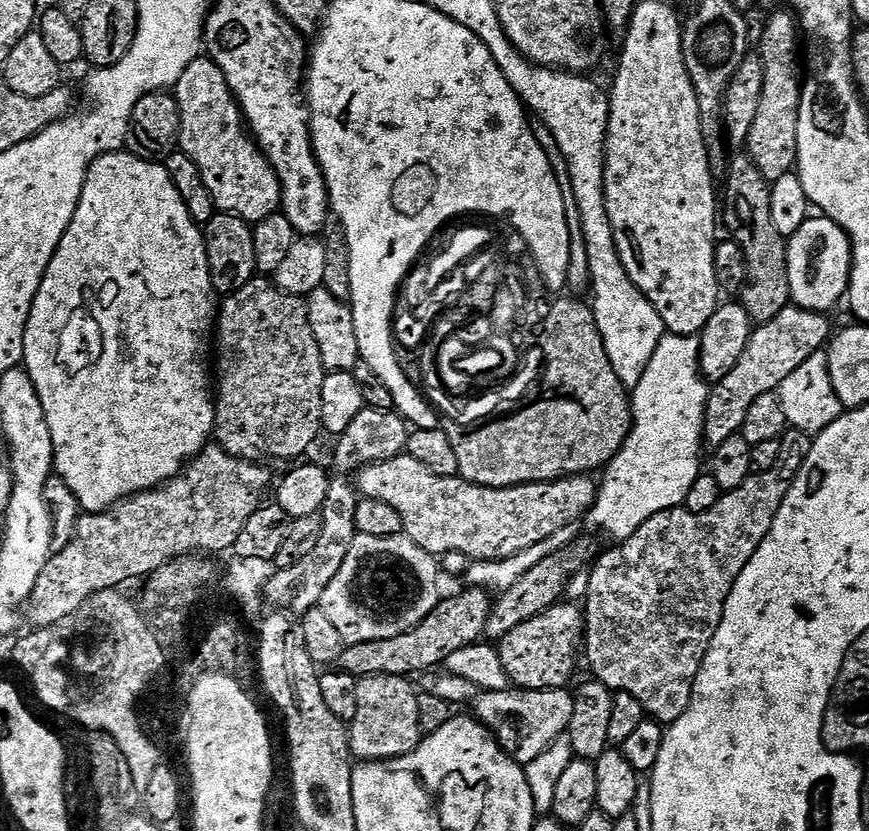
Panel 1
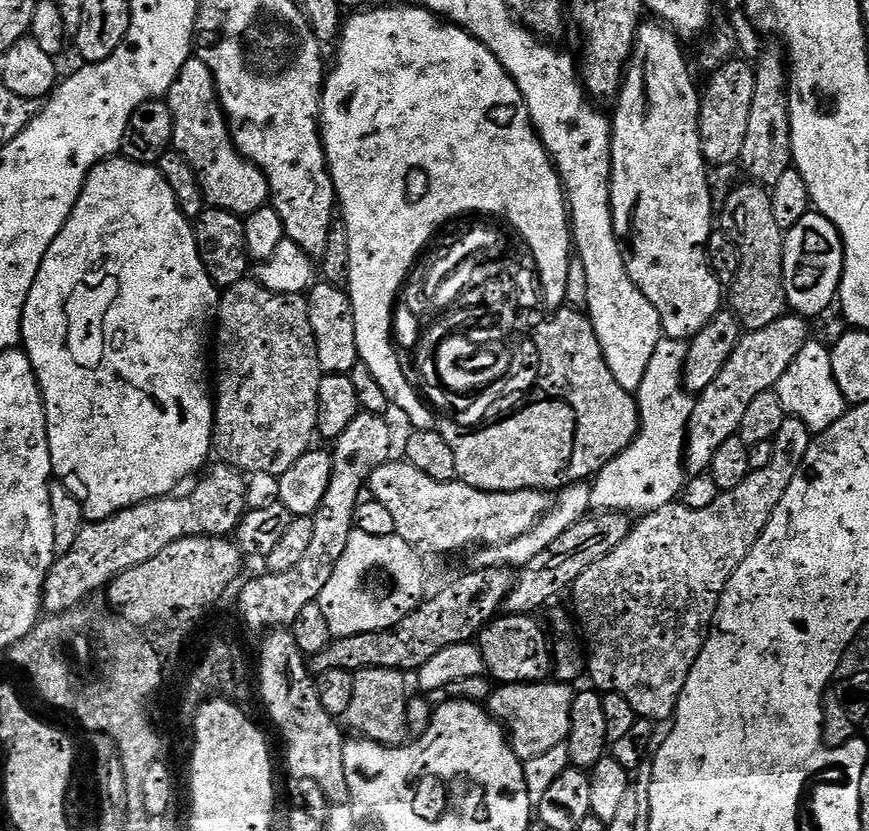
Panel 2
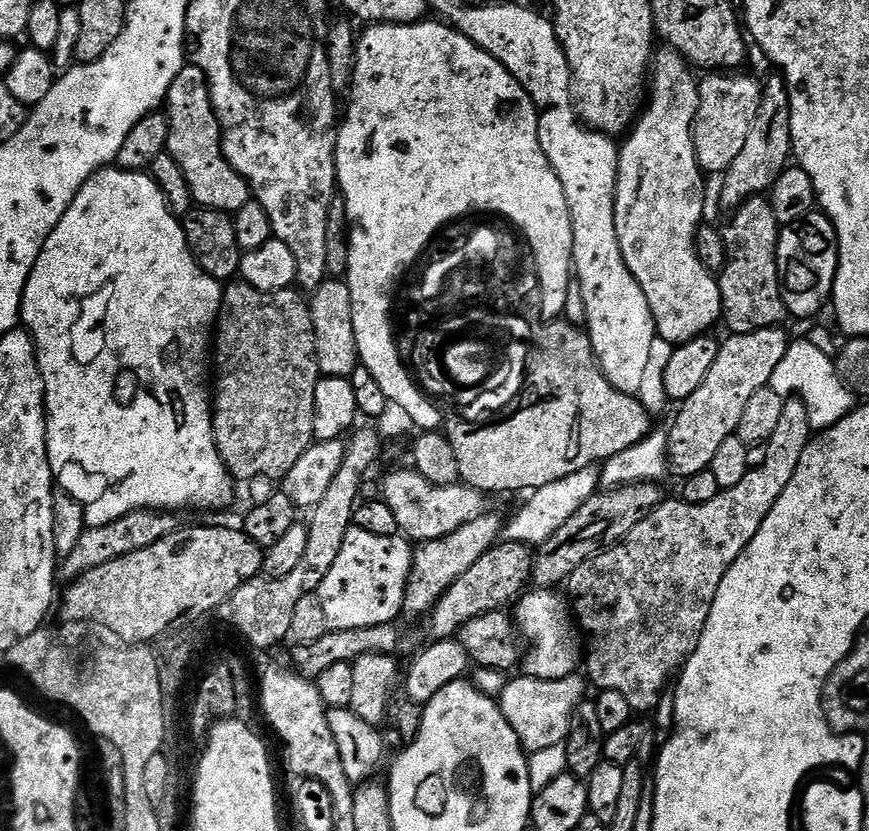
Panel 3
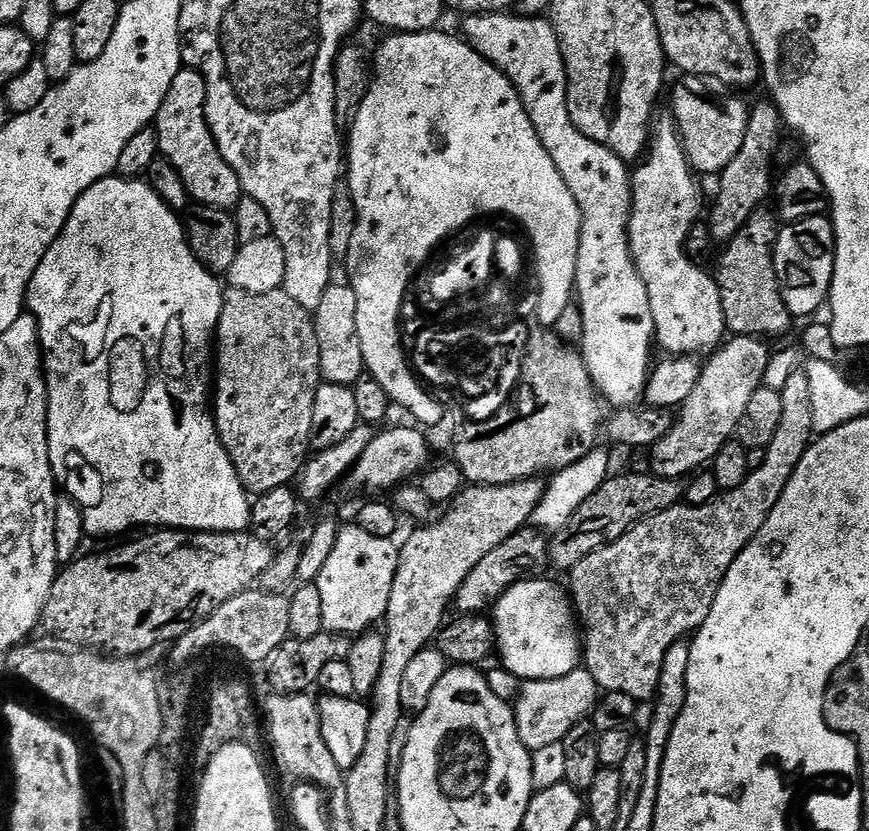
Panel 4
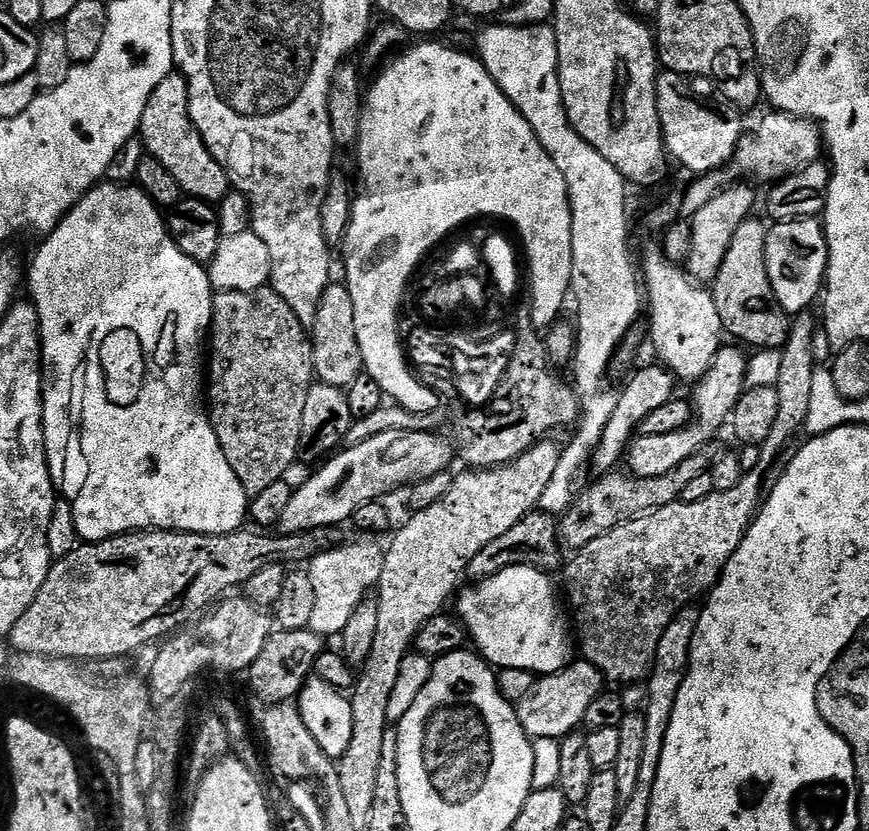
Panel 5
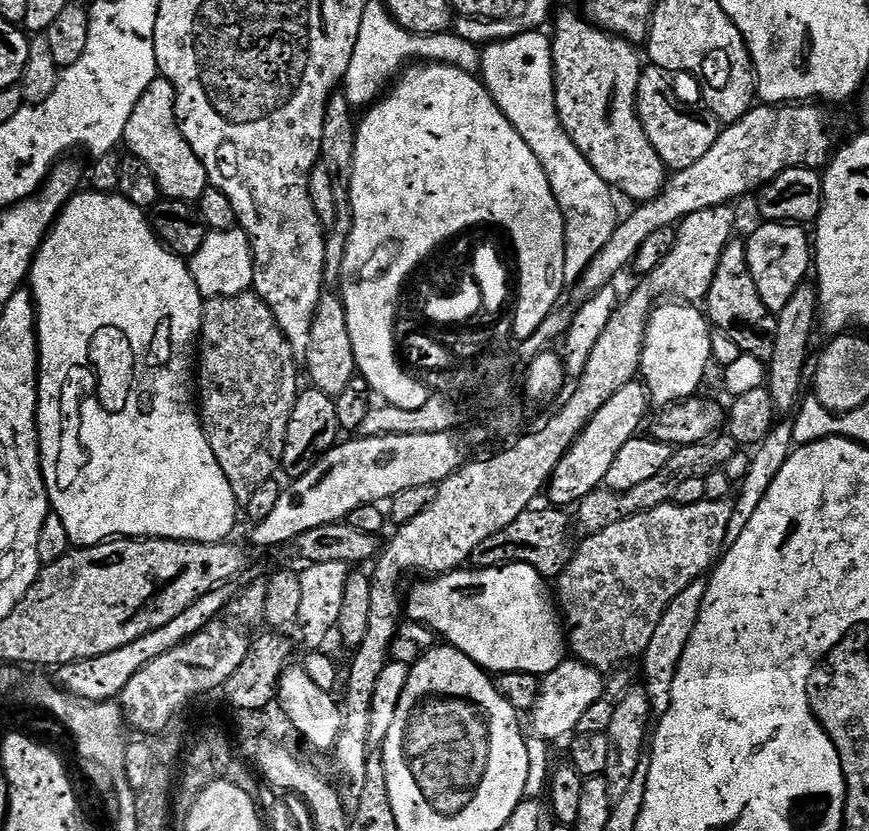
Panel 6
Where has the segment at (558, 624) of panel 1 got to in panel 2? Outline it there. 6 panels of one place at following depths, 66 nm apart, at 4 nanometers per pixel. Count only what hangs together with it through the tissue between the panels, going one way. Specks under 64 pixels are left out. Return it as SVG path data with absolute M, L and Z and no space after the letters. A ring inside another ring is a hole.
M497 615L478 634L480 653L486 672L493 681L501 685L536 684L547 681L554 672L554 648L548 645L548 636L535 615Z

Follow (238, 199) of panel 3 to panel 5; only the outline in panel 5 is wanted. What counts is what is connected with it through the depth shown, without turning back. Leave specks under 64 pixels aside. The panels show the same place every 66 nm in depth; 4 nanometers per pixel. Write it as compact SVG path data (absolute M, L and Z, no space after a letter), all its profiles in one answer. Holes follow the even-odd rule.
M179 71L169 72L154 90L150 102L140 119L139 139L144 141L144 151L156 159L173 176L181 193L200 202L220 202L230 191L228 174L204 144L200 132L188 113L188 80Z

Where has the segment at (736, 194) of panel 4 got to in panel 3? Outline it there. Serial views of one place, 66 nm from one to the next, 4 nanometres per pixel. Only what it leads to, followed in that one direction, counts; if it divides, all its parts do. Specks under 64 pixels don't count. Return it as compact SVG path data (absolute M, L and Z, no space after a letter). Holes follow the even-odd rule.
M772 74L768 81L764 80L760 89L760 105L755 115L751 117L749 133L746 139L746 146L739 151L737 158L733 160L728 170L723 173L724 185L720 188L720 200L728 207L728 210L735 210L749 200L751 196L759 196L767 193L776 185L780 175L784 173L785 168L789 167L792 151L792 131L790 130L790 102L788 101L788 84L783 76Z

